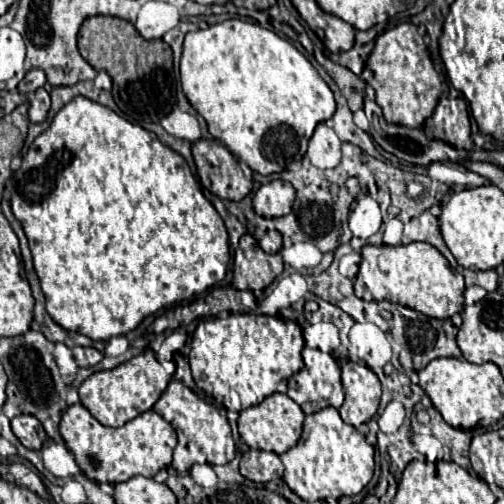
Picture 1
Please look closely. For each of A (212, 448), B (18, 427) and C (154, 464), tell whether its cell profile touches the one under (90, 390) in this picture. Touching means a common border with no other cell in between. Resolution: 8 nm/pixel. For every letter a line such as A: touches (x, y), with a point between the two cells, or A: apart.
A: touches (162, 392)
B: apart
C: touches (111, 426)

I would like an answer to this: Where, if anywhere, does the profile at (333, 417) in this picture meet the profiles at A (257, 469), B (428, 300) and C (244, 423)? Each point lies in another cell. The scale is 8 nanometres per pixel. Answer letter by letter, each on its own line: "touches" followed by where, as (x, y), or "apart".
A: touches (282, 465)
B: apart
C: touches (298, 438)

